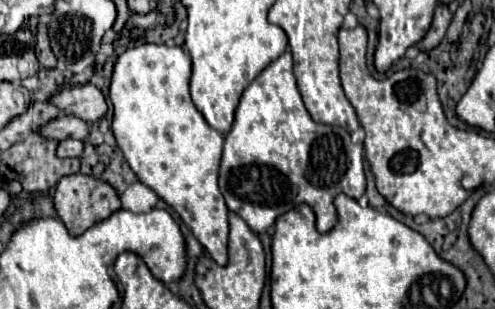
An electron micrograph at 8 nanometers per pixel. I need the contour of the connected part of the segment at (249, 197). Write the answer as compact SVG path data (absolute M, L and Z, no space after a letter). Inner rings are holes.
M290 50L268 64L244 90L236 108L234 126L224 140L220 190L228 208L240 214L256 234L266 232L276 222L282 214L282 202L310 202L316 212L318 230L328 232L338 220L332 204L336 194L344 192L352 198L364 194L362 144L352 144L348 130L318 124L310 118L292 74Z

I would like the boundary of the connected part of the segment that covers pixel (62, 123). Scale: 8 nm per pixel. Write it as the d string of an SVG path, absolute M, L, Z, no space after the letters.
M62 116L42 128L42 136L54 138L54 140L66 140L66 138L86 140L88 134L90 134L90 124L76 116Z

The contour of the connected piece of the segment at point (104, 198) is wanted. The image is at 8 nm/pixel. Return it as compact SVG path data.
M72 174L72 176L64 176L58 182L56 192L54 192L54 208L60 216L60 220L64 222L64 226L68 228L68 232L72 236L80 236L82 232L86 232L96 222L106 220L116 210L120 210L120 198L110 184L100 182L98 178L92 178L92 176Z

